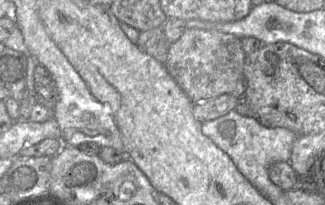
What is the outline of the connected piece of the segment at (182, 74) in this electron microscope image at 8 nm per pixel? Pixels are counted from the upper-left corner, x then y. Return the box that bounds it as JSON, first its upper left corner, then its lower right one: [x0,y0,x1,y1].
[165,28,246,104]

